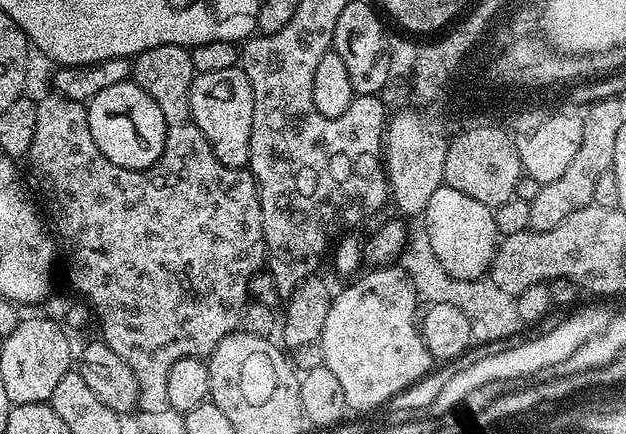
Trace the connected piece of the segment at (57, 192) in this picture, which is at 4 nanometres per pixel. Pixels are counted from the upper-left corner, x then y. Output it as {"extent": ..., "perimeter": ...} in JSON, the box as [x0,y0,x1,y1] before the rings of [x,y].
{"extent":[28,44,266,414],"perimeter":[[[165,44],[164,46],[152,46],[152,50],[144,50],[133,57],[132,79],[134,83],[140,85],[160,106],[160,114],[164,114],[166,123],[166,145],[162,151],[162,156],[150,168],[144,170],[128,170],[108,162],[104,154],[93,142],[88,142],[86,130],[86,104],[81,104],[75,100],[69,100],[57,94],[41,97],[38,100],[36,110],[36,135],[32,138],[32,150],[28,157],[30,172],[34,175],[34,180],[38,183],[37,195],[42,195],[41,203],[46,203],[45,211],[48,213],[49,223],[56,233],[57,243],[60,245],[60,252],[66,255],[66,272],[70,275],[70,284],[79,292],[81,299],[92,309],[96,317],[96,324],[102,327],[101,339],[106,341],[106,345],[124,362],[128,362],[128,370],[136,376],[138,391],[142,393],[140,397],[140,408],[145,413],[157,414],[164,408],[166,398],[166,387],[168,386],[168,370],[172,370],[173,363],[180,358],[189,356],[209,357],[211,352],[216,350],[216,346],[228,334],[239,331],[242,322],[242,309],[248,303],[250,296],[250,279],[257,272],[263,271],[266,263],[266,243],[264,242],[264,222],[260,214],[260,202],[258,201],[258,184],[250,175],[246,168],[229,168],[224,166],[216,158],[212,146],[204,138],[200,126],[192,119],[190,109],[190,87],[195,78],[195,70],[192,66],[190,48],[180,44]]]}

